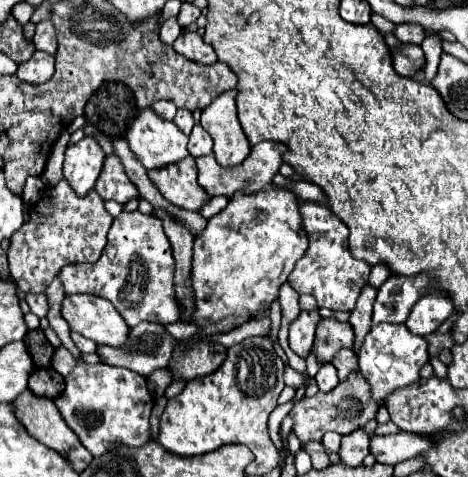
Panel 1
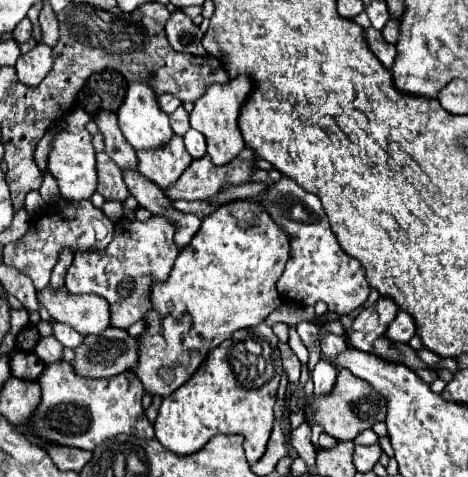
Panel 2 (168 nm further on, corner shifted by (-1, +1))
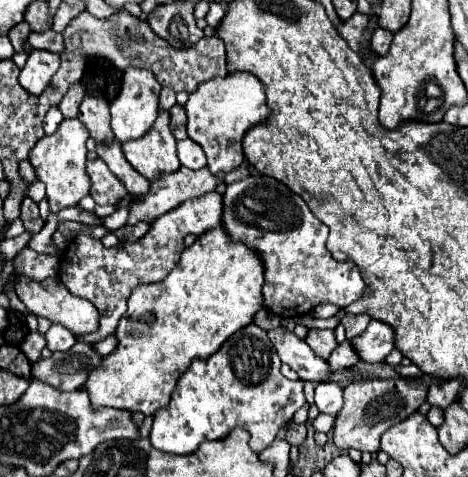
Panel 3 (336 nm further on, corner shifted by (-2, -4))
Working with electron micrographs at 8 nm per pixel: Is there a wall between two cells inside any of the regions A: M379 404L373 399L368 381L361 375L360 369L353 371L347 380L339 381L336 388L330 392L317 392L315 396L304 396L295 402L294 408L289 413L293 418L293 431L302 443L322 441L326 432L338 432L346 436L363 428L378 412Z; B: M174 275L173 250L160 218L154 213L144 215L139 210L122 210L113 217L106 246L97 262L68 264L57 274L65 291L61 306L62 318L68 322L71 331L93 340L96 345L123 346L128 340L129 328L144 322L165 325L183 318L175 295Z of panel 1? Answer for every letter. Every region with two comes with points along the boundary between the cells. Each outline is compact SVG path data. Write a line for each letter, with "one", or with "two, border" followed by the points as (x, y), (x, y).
A: one
B: two, border (65, 295), (71, 293), (100, 295), (113, 305), (129, 327)

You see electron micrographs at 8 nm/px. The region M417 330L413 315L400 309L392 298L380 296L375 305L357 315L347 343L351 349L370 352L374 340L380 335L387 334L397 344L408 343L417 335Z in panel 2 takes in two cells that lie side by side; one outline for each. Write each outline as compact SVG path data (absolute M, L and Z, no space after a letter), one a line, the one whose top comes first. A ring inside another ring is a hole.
M380 296L375 305L364 309L355 318L352 332L347 338L349 347L362 352L370 352L374 340L386 334L389 324L401 311L402 309L392 298Z
M402 310L397 314L397 318L393 319L392 323L389 324L388 331L386 334L391 339L396 340L396 343L408 343L412 337L417 335L417 323L413 319L413 315Z

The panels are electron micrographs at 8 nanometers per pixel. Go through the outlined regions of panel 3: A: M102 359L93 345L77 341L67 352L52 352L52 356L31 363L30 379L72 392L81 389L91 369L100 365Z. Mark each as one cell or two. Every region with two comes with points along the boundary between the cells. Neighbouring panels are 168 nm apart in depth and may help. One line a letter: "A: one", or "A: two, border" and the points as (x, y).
A: one

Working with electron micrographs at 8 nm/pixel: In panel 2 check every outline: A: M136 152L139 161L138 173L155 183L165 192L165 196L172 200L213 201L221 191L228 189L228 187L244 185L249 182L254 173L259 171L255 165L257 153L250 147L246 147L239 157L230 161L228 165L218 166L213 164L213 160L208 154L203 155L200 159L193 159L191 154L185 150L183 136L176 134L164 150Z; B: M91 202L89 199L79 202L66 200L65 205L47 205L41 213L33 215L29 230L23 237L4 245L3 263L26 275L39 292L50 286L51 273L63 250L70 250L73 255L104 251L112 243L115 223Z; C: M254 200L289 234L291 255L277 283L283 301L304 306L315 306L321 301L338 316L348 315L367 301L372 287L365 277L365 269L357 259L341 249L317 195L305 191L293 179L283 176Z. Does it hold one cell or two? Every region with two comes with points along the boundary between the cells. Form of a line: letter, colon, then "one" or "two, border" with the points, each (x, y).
A: two, border (193, 159), (171, 187), (164, 191)
B: one
C: one

